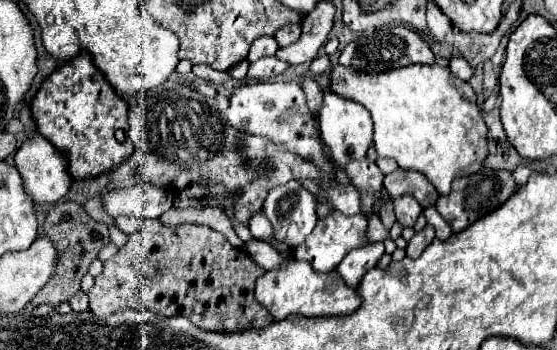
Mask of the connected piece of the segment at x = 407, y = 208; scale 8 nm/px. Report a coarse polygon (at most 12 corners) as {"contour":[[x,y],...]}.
{"contour":[[413,196],[395,198],[397,222],[413,228],[423,210]]}

